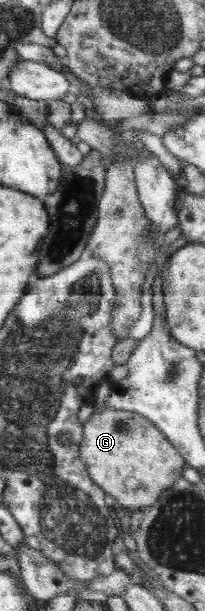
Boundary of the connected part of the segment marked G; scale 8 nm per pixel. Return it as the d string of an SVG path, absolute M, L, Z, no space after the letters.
M101 408L84 423L80 460L87 466L92 481L99 484L116 502L133 510L152 507L167 489L181 479L186 464L171 441L138 412Z

